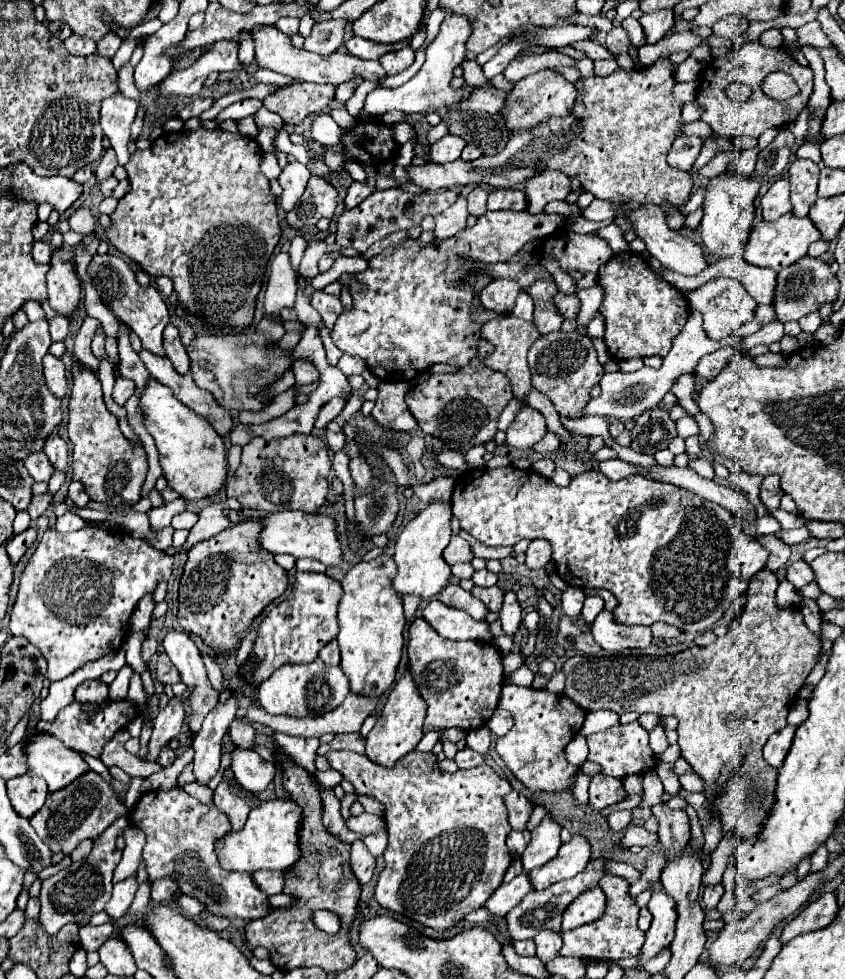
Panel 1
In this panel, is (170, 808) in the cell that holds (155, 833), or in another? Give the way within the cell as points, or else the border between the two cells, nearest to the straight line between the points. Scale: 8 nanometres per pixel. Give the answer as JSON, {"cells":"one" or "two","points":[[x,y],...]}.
{"cells":"one","points":[[161,817]]}

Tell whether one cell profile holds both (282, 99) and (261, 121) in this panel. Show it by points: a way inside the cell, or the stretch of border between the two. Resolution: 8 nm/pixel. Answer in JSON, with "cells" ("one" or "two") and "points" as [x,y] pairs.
{"cells":"two","points":[[263,105],[272,113],[280,115],[285,123],[285,127]]}

